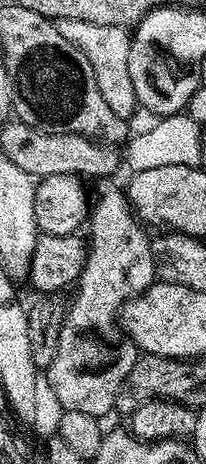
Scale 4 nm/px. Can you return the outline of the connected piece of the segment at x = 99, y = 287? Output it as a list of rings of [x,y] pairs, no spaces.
[[[101,177],[95,181],[96,186],[92,189],[88,219],[90,238],[88,237],[86,242],[86,262],[75,285],[75,294],[65,309],[58,349],[44,374],[45,381],[47,378],[63,411],[82,412],[95,418],[103,418],[102,416],[113,411],[119,388],[140,357],[136,344],[123,335],[123,329],[118,321],[120,309],[133,297],[144,293],[157,279],[151,237],[147,236],[144,232],[145,227],[136,219],[127,193],[113,182],[114,180],[109,177]]]

